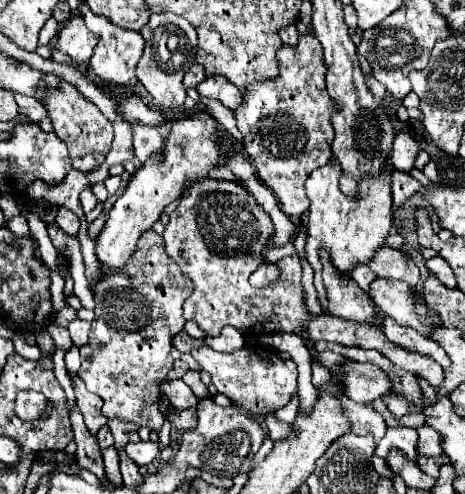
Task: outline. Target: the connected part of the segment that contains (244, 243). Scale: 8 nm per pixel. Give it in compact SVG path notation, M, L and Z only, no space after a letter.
M207 177L187 187L177 209L171 213L169 225L163 231L167 253L195 285L195 291L189 299L191 303L187 303L183 309L185 319L195 321L209 337L219 335L223 327L231 325L237 331L251 335L305 331L313 341L333 341L339 345L357 343L359 347L381 351L401 369L425 377L435 387L443 383L443 369L431 357L409 353L407 349L397 347L381 331L371 329L369 325L349 325L349 321L341 321L333 315L311 317L303 303L301 261L297 255L293 259L277 261L279 279L269 283L269 287L251 287L249 277L259 265L265 263L263 249L269 247L271 237L273 223L269 221L269 215L239 183Z

